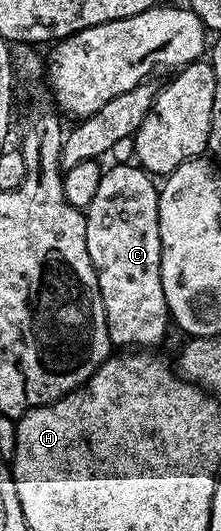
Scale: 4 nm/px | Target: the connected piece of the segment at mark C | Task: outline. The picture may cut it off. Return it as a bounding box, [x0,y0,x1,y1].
[85,164,172,348]

